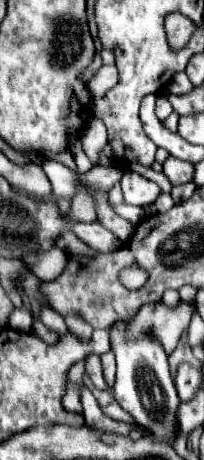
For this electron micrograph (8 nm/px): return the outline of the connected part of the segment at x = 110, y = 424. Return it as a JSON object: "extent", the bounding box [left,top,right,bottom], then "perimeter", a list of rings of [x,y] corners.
{"extent":[79,384,131,434],"perimeter":[[[81,384],[79,388],[81,392],[81,404],[85,410],[85,422],[93,428],[99,430],[109,430],[109,432],[117,432],[117,434],[129,434],[131,432],[131,424],[123,424],[123,422],[115,422],[109,416],[105,416],[95,400],[95,396],[89,392],[89,388],[85,384]]]}

